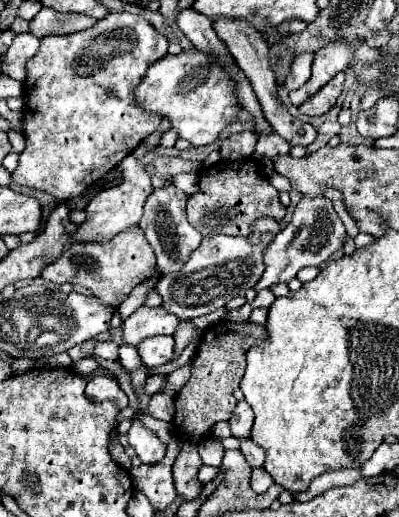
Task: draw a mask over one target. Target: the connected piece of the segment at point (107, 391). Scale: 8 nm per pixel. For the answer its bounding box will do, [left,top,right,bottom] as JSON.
[86,376,128,408]

